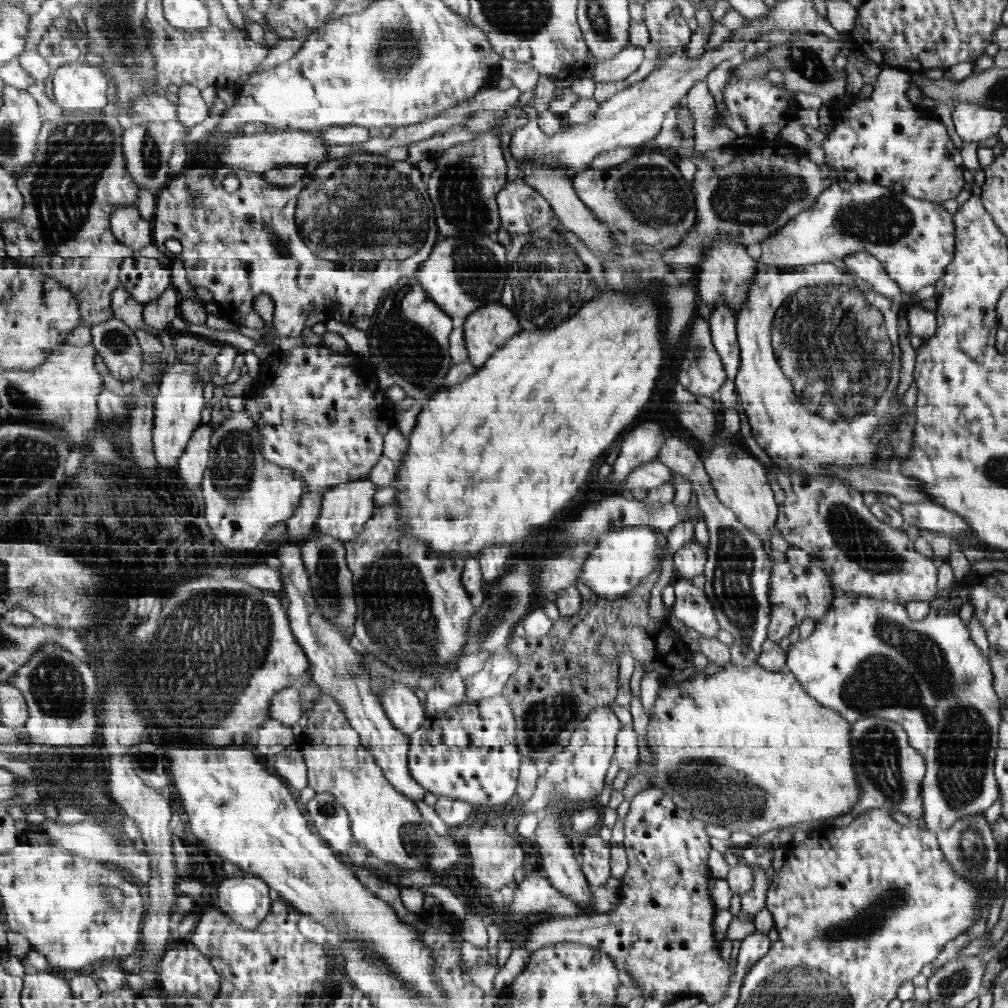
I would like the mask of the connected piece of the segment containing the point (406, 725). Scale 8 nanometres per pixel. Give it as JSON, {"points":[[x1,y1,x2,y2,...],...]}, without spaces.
{"points":[[395,684,383,696,383,708,395,726,409,738,419,732,427,722,427,712,419,704,415,692,405,684]]}

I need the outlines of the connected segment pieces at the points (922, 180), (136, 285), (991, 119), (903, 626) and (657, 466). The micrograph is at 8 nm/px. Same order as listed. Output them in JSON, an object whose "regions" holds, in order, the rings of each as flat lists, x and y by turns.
{"regions":[[[887,70,869,98,859,100,845,92,841,98,837,96,827,102,831,132,825,134,823,142,825,164,835,176,853,170,859,182,943,204,967,188,967,180,963,180,963,152,953,148,951,128,935,114,925,114,925,108,907,96,913,84,911,76,907,70]],[[133,256,123,264,121,284,125,286,137,302,145,304,151,300,159,300,159,296,171,286,171,266,167,260]],[[957,104,951,112,955,134,967,142,981,146,989,138,1007,128,1007,112,997,112,975,104]],[[809,554,809,562,815,564,817,568,823,570,823,574,829,578,829,586,831,586,831,610,827,612,827,616,823,616,823,620,819,620,815,624,815,630,803,640,799,638,795,642,795,646,791,646,791,650,787,652,787,668,791,670,791,674,799,680,801,688,815,698,821,706,835,710,839,716,843,716,849,724,857,722,857,720,865,720,865,718,881,718,881,720,891,720,903,726,903,730,907,732,909,744,911,748,915,748,915,752,919,752,919,756,923,756,925,764,927,764,927,772,925,772,925,780,923,780,923,810,925,816,921,820,921,828,925,828,927,832,943,832,945,828,949,828,951,824,955,824,957,820,965,818,965,816,975,816,975,814,985,814,985,810,989,810,993,806,993,802,999,800,999,784,995,780,995,752,999,750,999,724,1001,724,1001,714,999,714,999,696,993,690,993,674,991,664,987,658,983,658,979,654,979,650,973,646,973,642,969,640,969,632,965,630,965,626,961,624,959,616,945,616,945,614,937,614,937,616,929,616,923,620,911,620,907,616,907,610,903,604,897,602,889,602,889,600,875,600,869,598,865,594,857,594,851,590,841,590,833,584,833,568,829,564,825,564,819,556]],[[649,462,643,464,641,468,635,468,627,480,625,480,625,490,631,492,631,498,635,500,645,500,651,490,659,488,661,484,669,482,673,478,673,472,667,470,661,462]]]}

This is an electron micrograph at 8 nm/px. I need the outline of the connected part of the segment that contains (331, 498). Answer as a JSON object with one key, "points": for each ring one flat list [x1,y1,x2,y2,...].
{"points":[[363,480,363,482,351,482,351,484,343,484,333,488,331,492,325,494,323,498,323,510,321,510,321,518,317,522,315,532,321,536,331,536,341,540,343,544,353,542,359,534,365,532,367,522,373,518,375,514,375,506,373,506,373,496,377,492,377,486,371,480]]}

